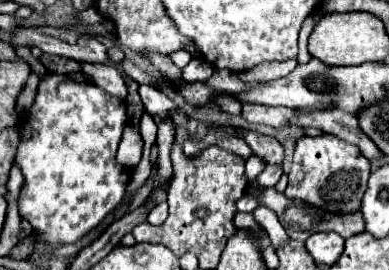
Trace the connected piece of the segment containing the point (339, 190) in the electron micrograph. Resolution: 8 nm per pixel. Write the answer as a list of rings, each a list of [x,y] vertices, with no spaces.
[[[335,135],[321,137],[301,137],[295,147],[293,167],[289,173],[289,185],[285,189],[285,197],[299,199],[311,207],[333,215],[349,215],[359,211],[359,201],[367,189],[369,179],[369,159],[363,153]]]

